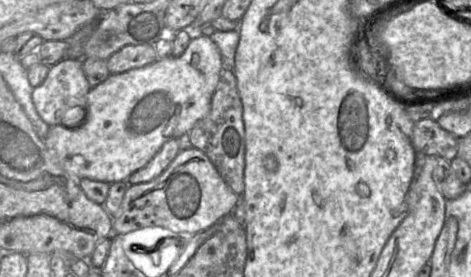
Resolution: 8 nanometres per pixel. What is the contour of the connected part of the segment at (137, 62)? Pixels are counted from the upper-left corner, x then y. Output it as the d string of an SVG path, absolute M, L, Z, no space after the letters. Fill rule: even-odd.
M126 45L107 60L110 74L120 74L131 69L141 68L157 60L153 45Z

